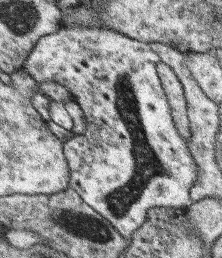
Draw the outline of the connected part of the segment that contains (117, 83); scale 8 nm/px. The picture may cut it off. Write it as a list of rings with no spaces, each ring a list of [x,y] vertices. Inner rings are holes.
[[[73,25],[70,28],[63,26],[57,33],[41,38],[23,67],[38,85],[46,81],[54,81],[67,87],[72,96],[75,97],[76,103],[84,109],[86,118],[88,119],[87,131],[83,136],[75,135],[64,143],[66,156],[70,163],[70,187],[75,189],[77,193],[80,193],[82,198],[93,209],[103,214],[103,217],[106,217],[118,229],[118,232],[123,237],[127,237],[129,241],[133,239],[133,231],[137,231],[145,223],[147,209],[153,209],[153,207],[159,206],[187,209],[191,206],[193,201],[189,193],[191,193],[191,187],[197,181],[197,169],[199,167],[197,167],[197,163],[195,163],[195,159],[193,159],[193,155],[191,155],[191,151],[187,147],[187,139],[179,133],[178,126],[175,123],[170,101],[166,95],[166,88],[162,84],[162,78],[158,72],[158,64],[161,63],[160,61],[159,55],[151,49],[149,43],[137,41],[137,39],[127,37],[127,35],[123,35],[119,31],[113,31],[113,29],[103,29],[103,27],[89,29],[85,25]]]

